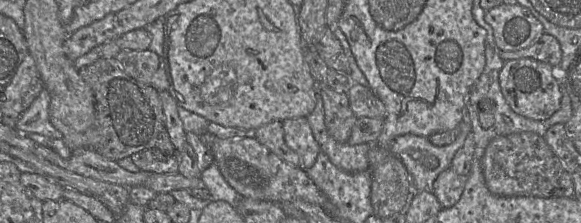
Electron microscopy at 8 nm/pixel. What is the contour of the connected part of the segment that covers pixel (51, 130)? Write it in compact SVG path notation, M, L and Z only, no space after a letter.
M44 88L16 122L20 133L37 133L49 138L62 139L62 134L49 118L50 95Z

